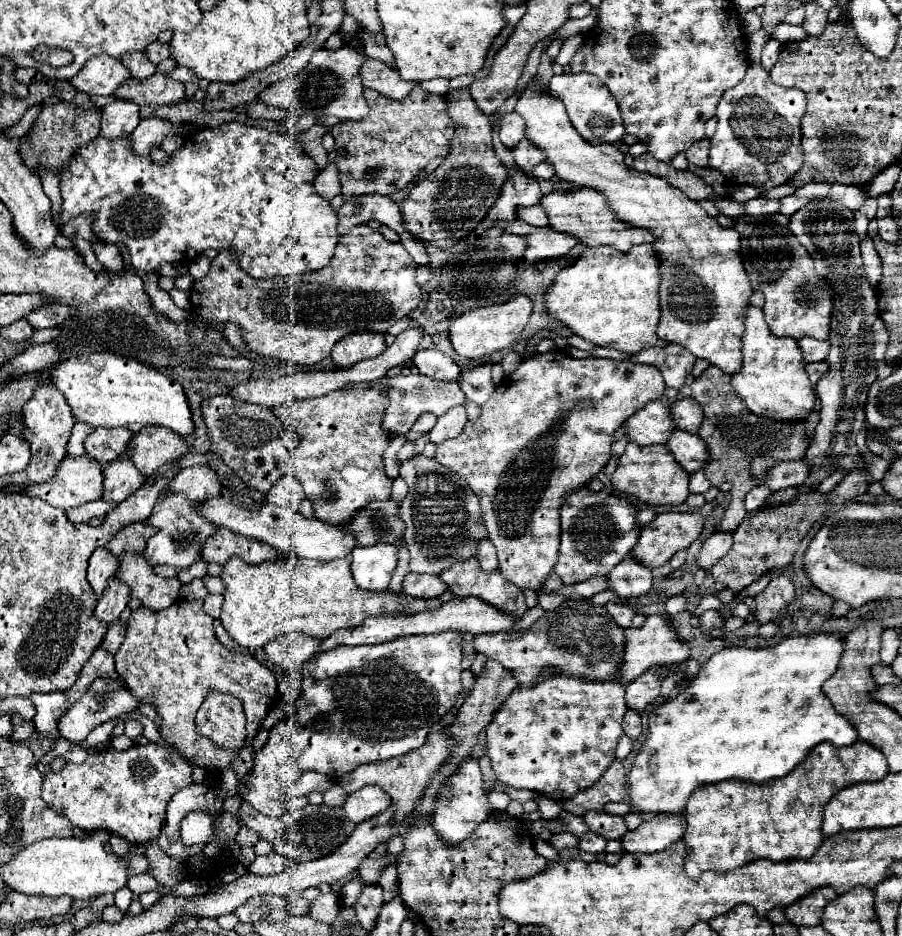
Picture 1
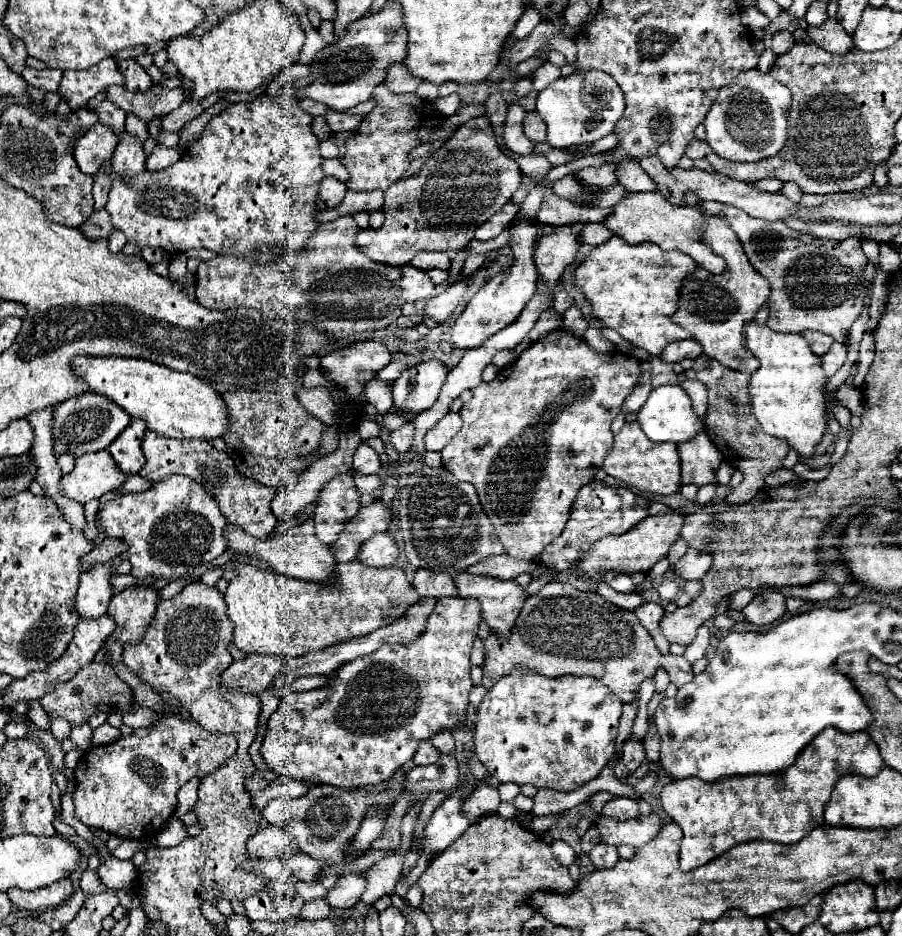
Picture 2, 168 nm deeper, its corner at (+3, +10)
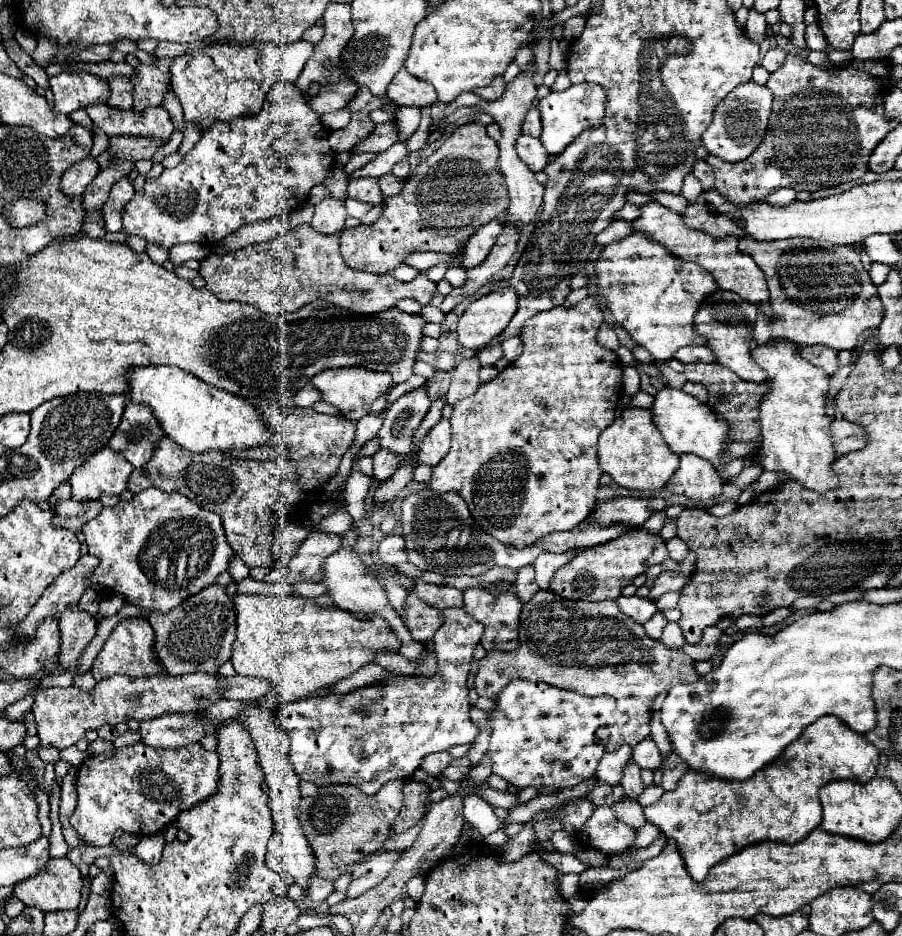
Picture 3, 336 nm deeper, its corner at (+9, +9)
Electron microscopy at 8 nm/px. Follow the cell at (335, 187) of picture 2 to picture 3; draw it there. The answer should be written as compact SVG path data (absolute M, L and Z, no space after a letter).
M324 199L322 203L316 205L316 211L314 211L310 225L318 233L332 235L332 233L338 233L344 229L344 221L346 221L344 205L336 199Z

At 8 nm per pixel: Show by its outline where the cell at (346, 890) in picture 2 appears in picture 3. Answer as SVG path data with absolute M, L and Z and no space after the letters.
M402 849L382 851L382 853L374 853L370 859L356 865L356 871L352 873L352 885L346 891L348 899L358 897L368 889L380 885L382 879L386 879L386 875L390 873L390 869L394 869L398 855L402 855Z

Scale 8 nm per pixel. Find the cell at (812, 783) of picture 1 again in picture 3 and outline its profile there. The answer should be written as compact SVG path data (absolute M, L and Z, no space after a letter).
M826 715L818 719L814 725L806 727L798 741L788 745L774 759L772 765L758 771L754 777L746 781L718 781L714 777L702 777L702 773L694 773L694 769L690 769L680 779L674 791L666 791L658 803L644 807L644 813L646 819L654 823L668 839L674 839L678 843L688 873L696 881L702 881L714 865L718 865L720 861L748 845L760 841L796 843L804 839L822 821L822 805L818 797L822 785L834 779L852 779L856 783L868 783L876 775L876 769L878 749L870 741L866 741L866 735L852 731L844 721L838 721L838 717Z

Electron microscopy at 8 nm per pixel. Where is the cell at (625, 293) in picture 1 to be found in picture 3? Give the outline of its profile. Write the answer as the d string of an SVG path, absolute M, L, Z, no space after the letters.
M634 233L622 241L614 241L602 251L600 259L596 261L596 273L598 295L608 301L608 309L614 319L632 335L632 339L640 347L648 349L656 361L672 359L674 353L686 345L706 345L706 339L694 331L694 315L700 309L702 301L706 301L706 297L720 287L702 265L674 257L664 245L658 245L658 241L650 241L646 233Z

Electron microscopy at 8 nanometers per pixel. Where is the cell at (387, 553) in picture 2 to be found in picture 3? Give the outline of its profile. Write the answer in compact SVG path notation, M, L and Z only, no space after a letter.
M388 535L380 545L378 545L378 557L386 563L386 565L398 565L406 559L404 555L406 545L404 545L404 537L398 535Z

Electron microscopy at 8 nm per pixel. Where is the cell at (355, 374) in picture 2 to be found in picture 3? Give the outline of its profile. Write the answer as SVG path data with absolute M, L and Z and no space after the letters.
M350 367L350 369L326 369L322 373L318 373L312 381L310 381L322 395L322 401L334 405L346 419L350 421L358 421L364 415L370 413L372 403L380 397L386 395L392 387L392 375L390 373L376 373L376 371L368 371L362 367Z

